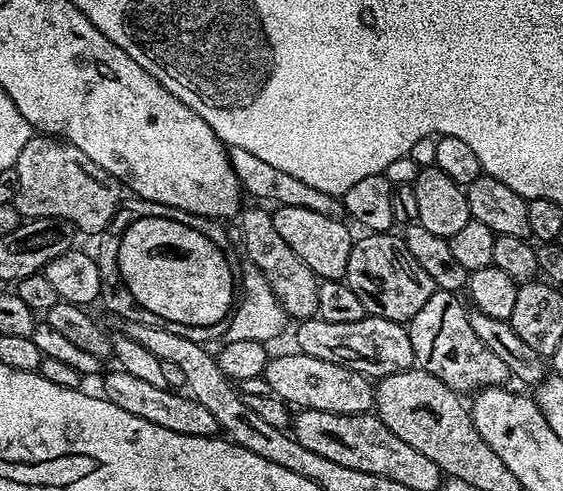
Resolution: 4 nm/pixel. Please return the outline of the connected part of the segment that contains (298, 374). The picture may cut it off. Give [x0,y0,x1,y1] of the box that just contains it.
[263,352,375,414]

